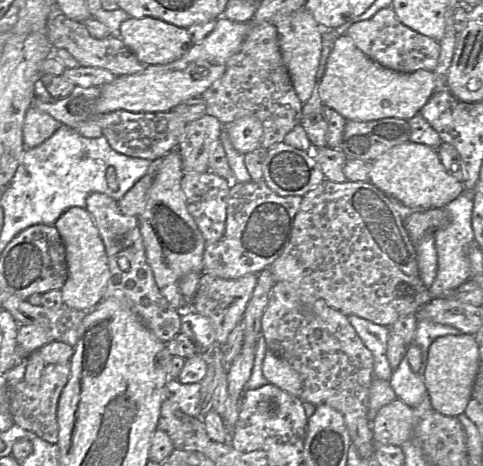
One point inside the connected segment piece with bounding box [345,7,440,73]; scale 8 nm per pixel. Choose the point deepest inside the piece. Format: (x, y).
(383, 38)

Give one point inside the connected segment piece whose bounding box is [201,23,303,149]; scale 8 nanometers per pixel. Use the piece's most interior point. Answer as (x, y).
(256, 82)

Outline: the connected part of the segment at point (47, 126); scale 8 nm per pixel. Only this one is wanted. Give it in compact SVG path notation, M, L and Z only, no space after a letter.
M34 105L26 112L23 124L23 143L28 148L36 147L47 141L61 124L49 114Z

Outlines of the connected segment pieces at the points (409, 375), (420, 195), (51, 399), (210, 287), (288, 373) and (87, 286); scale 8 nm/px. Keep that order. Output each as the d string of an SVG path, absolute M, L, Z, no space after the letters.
M406 355L389 382L397 398L412 407L417 418L433 409L423 376L412 371Z
M411 141L391 148L374 160L369 175L370 182L379 190L408 207L445 207L465 191L464 183L445 169L437 149Z
M70 362L66 364L46 364L38 385L28 384L24 380L10 382L7 397L14 424L24 430L33 432L48 443L57 443L59 438L58 402L69 376Z
M201 273L196 292L187 308L208 318L215 331L216 345L226 343L229 334L241 321L246 305L257 282L257 275L246 274L236 279L223 279L206 273Z
M267 351L262 363L262 373L269 384L273 384L293 396L300 396L303 388L302 379L286 360Z
M81 207L67 209L56 221L65 246L68 277L61 289L64 305L72 309L91 311L102 300L109 278L109 266L104 243L90 213Z

